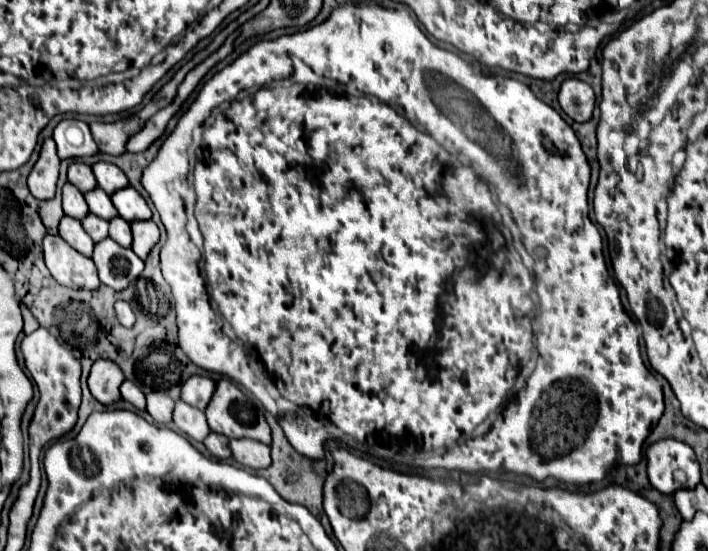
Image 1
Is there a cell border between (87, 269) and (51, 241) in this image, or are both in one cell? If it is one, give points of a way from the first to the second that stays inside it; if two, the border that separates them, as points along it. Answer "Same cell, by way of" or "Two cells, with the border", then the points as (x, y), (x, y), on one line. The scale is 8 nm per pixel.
Same cell, by way of (67, 257)

